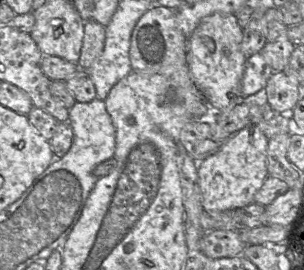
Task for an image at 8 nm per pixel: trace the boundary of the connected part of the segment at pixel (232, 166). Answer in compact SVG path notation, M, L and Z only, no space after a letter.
M252 123L230 136L211 156L197 162L202 206L207 212L222 212L242 208L254 202L254 196L267 178L267 149L269 139L260 129L260 123Z

